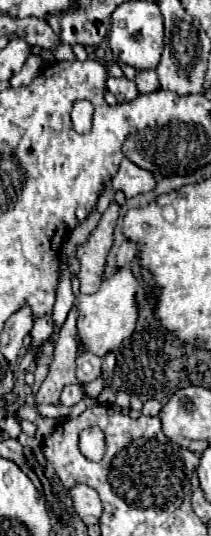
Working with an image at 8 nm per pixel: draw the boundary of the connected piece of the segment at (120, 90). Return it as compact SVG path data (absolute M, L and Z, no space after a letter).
M108 77L106 85L108 85L108 91L116 95L118 103L132 101L132 99L136 99L136 97L138 97L138 93L140 93L140 91L138 91L138 87L136 87L136 83L134 83L134 81L130 81L130 79L126 79L126 77L120 77L120 79Z

